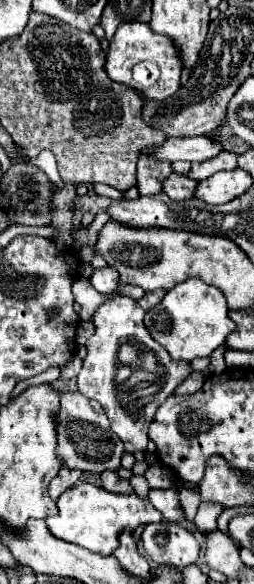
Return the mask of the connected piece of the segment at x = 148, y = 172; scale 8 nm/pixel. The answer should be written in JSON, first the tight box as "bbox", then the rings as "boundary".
{"bbox":[136,157,172,195],"boundary":[[[140,157],[138,159],[138,173],[136,173],[138,193],[140,195],[162,193],[162,183],[170,173],[172,173],[170,163],[154,161],[154,157]]]}

